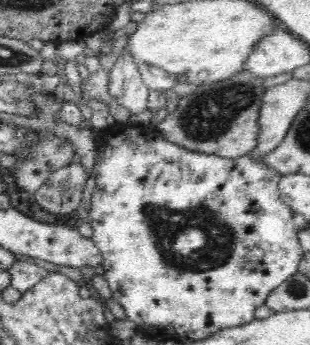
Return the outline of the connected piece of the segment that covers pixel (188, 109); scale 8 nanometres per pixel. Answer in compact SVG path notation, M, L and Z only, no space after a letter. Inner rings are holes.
M243 69L228 79L196 86L192 93L178 100L174 111L156 127L162 138L192 152L218 155L230 159L247 155L257 150L261 135L260 107L264 103L262 76L254 76Z

